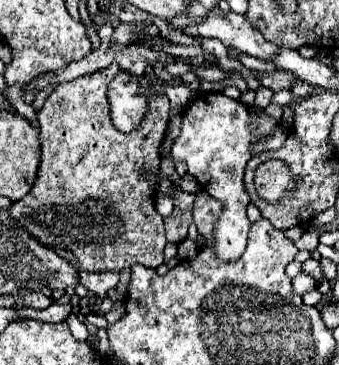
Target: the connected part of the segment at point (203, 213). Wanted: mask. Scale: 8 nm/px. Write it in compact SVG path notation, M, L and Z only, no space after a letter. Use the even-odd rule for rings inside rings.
M205 191L195 193L195 205L193 205L193 221L197 225L199 235L205 239L205 235L213 235L213 223L217 223L217 217L221 213L221 203L217 203L213 197L209 197Z

